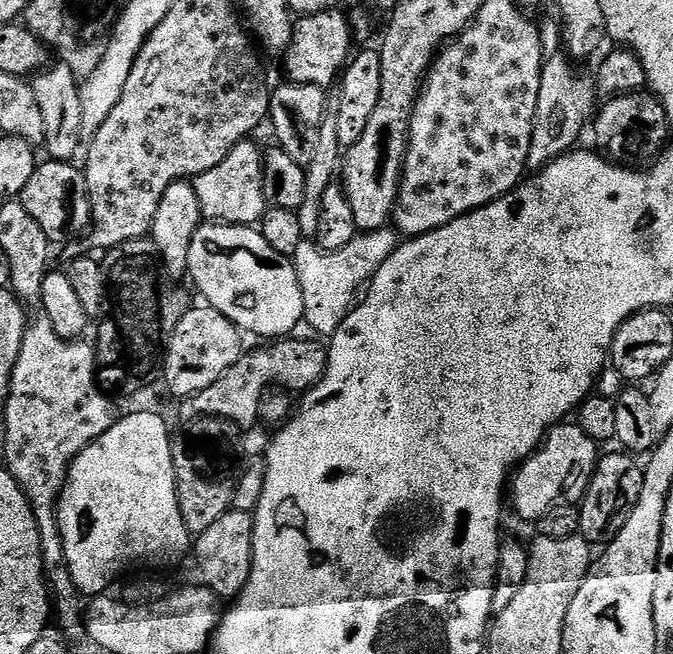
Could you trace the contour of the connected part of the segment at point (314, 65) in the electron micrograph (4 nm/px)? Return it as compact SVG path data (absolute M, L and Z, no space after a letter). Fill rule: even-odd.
M340 10L317 12L315 16L306 16L295 21L292 30L292 44L283 57L287 79L293 84L313 84L327 89L328 84L335 85L343 73L353 51L354 37L352 25L347 15Z

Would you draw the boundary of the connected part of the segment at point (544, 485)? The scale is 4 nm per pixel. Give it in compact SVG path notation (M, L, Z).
M561 422L552 429L544 438L543 444L528 457L527 460L519 467L515 473L512 488L512 500L516 503L516 512L524 520L532 520L539 522L546 514L550 514L550 510L554 510L557 504L565 499L564 496L571 488L587 486L592 483L592 473L596 471L598 463L598 445L596 441L588 437L579 423Z

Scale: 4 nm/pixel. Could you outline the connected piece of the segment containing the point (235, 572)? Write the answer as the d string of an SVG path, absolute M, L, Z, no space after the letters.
M233 510L222 514L210 530L199 533L194 540L194 556L200 567L200 576L208 589L221 598L235 598L246 585L252 574L252 535L254 516L251 511Z

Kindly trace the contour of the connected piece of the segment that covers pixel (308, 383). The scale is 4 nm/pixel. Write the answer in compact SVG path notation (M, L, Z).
M280 338L275 342L265 343L268 344L265 348L256 348L253 352L245 351L238 363L214 386L191 397L190 404L196 418L231 420L237 428L247 430L252 423L260 420L260 408L273 390L303 394L319 380L323 380L328 365L327 347L323 343L315 344L312 340L292 339L296 338Z

